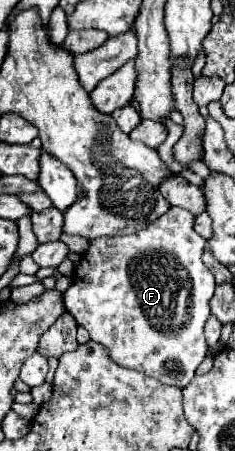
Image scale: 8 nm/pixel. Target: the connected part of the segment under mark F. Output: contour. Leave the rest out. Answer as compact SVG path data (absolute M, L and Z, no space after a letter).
M171 207L165 215L161 215L157 221L149 223L149 227L137 231L137 233L131 233L131 235L117 235L117 237L97 237L97 239L91 239L89 241L89 249L87 253L83 255L81 263L77 265L75 273L73 273L73 285L63 293L63 301L65 301L65 307L67 311L75 317L77 325L85 327L91 335L93 341L105 345L109 349L109 355L115 363L119 363L121 367L127 367L127 369L135 369L135 371L143 371L145 375L149 377L155 377L159 379L161 383L165 385L175 385L179 389L187 387L191 383L191 379L195 377L195 371L197 367L201 365L201 361L205 359L209 347L205 343L205 335L203 335L203 327L209 319L209 299L213 297L213 291L215 291L215 279L213 275L207 271L207 267L203 265L201 261L201 253L203 253L203 247L205 247L205 239L201 235L195 233L193 229L193 215L181 207Z

